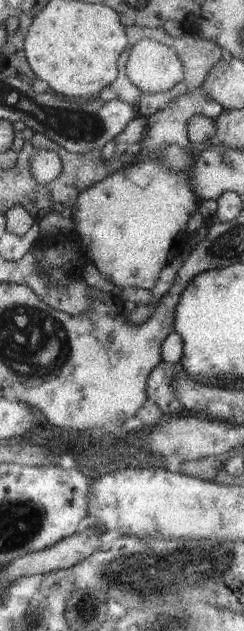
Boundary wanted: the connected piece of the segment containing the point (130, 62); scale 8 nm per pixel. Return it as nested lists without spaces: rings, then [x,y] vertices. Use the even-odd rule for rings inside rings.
[[[141,39],[130,47],[124,73],[143,94],[171,90],[183,80],[183,68],[175,53],[151,39]]]

